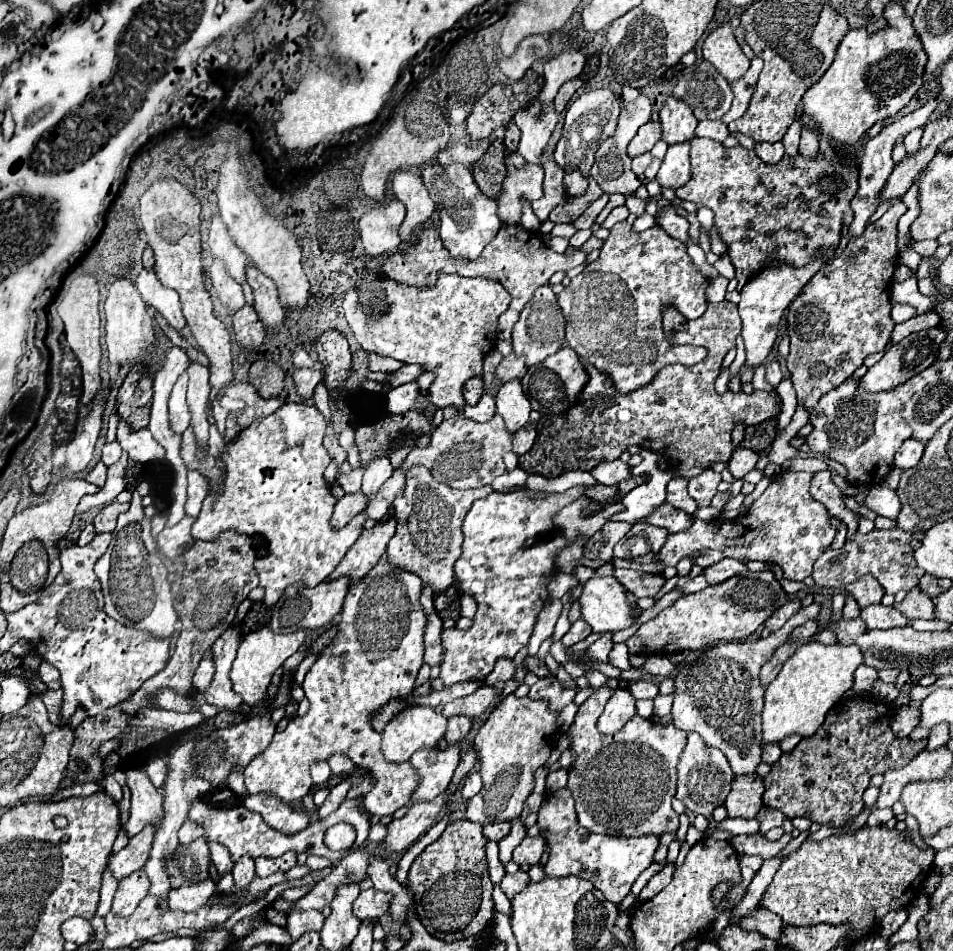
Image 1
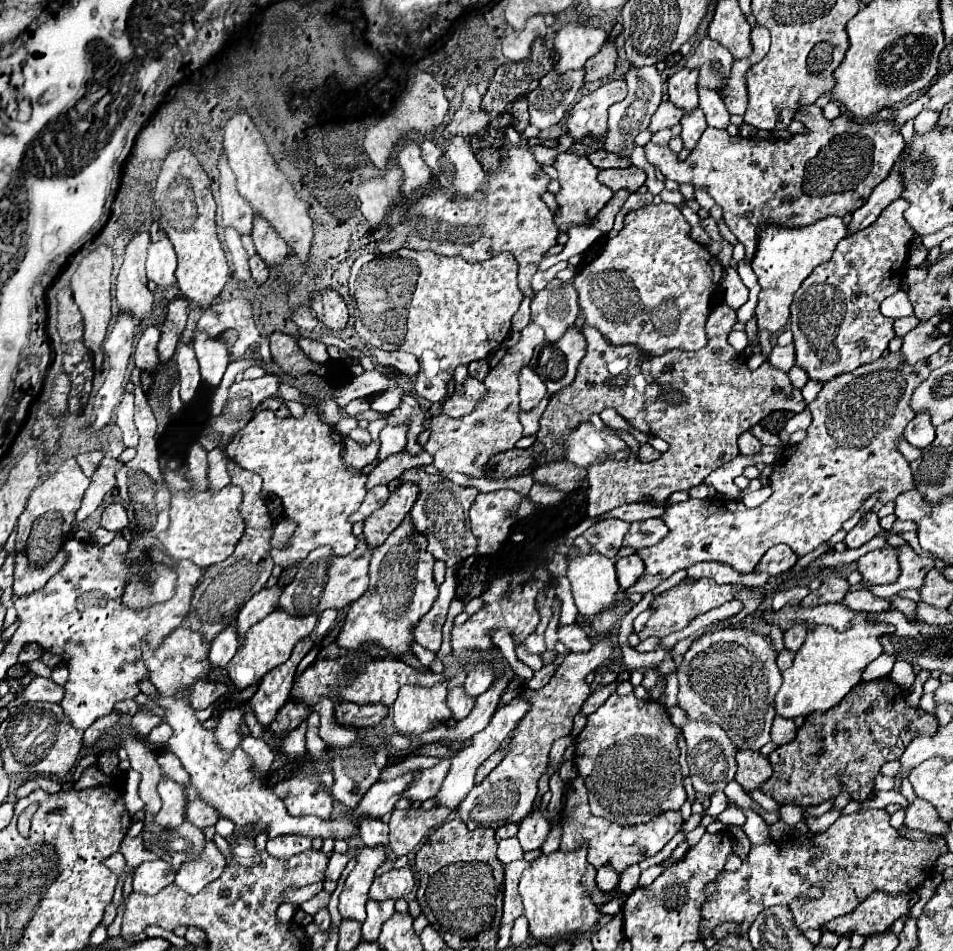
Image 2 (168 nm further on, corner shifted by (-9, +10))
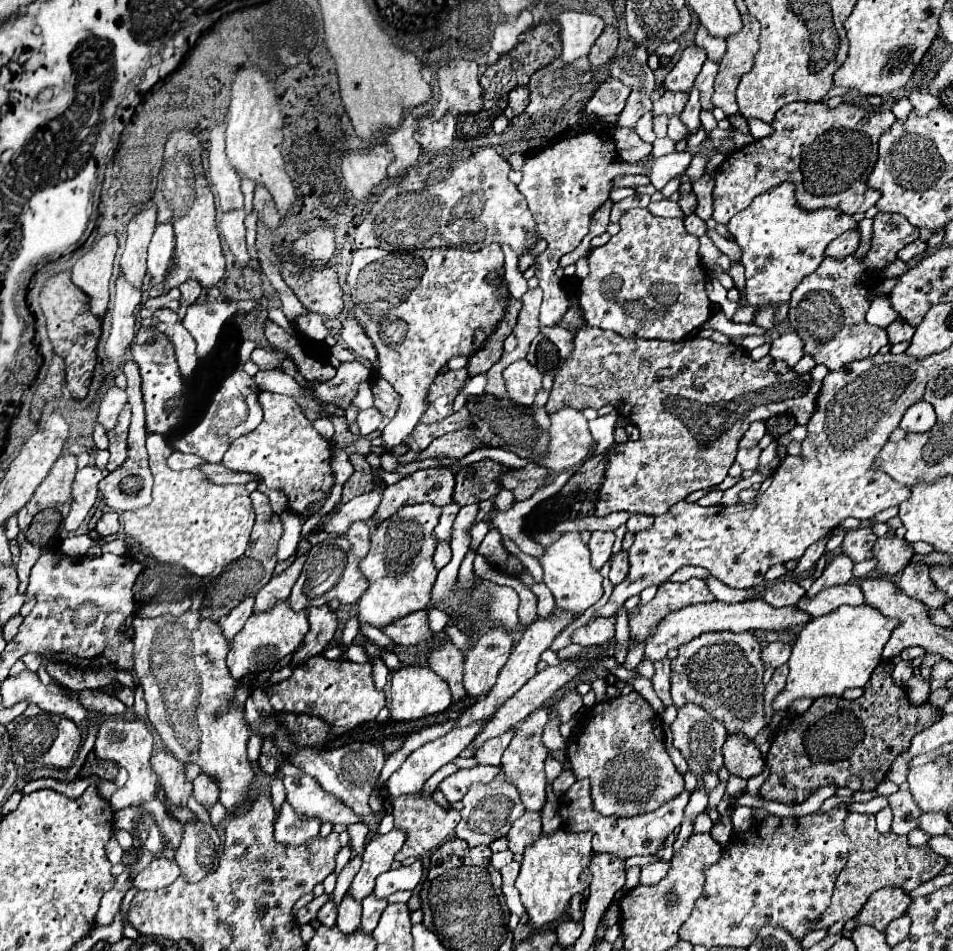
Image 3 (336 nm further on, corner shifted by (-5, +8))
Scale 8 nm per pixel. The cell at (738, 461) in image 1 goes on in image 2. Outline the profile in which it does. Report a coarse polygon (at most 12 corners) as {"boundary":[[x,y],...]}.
{"boundary":[[751,431],[739,437],[739,451],[743,455],[757,455],[761,441]]}

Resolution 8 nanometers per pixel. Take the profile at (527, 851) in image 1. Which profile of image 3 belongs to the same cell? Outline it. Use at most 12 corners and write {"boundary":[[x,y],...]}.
{"boundary":[[525,811],[507,833],[509,849],[523,853],[541,837],[541,817]]}

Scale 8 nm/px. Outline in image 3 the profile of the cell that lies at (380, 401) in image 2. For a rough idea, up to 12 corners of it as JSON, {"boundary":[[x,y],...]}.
{"boundary":[[377,407],[357,415],[361,435],[373,433],[383,421]]}

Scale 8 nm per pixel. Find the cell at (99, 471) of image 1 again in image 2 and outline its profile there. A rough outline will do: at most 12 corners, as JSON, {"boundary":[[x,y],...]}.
{"boundary":[[101,451],[77,455],[87,477],[91,477],[105,453]]}

